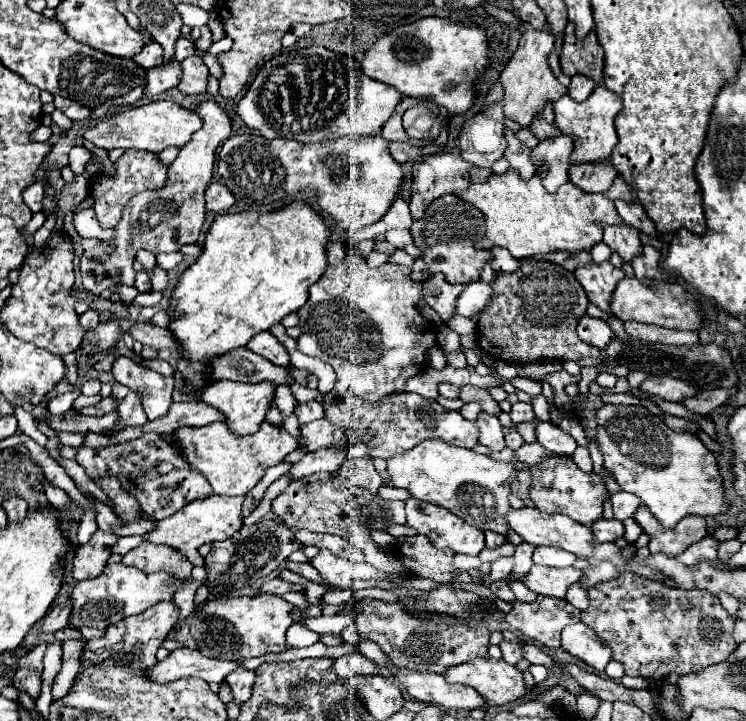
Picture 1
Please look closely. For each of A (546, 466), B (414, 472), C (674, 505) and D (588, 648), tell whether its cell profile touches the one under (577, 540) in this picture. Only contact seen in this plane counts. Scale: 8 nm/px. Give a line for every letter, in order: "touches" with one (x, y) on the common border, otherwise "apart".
A: touches (563, 514)
B: touches (505, 518)
C: apart
D: apart

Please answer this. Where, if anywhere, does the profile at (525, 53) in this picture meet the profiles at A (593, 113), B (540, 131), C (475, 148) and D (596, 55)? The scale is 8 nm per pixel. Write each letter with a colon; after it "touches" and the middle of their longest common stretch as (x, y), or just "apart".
A: touches (558, 99)
B: touches (537, 112)
C: touches (503, 110)
D: touches (562, 43)

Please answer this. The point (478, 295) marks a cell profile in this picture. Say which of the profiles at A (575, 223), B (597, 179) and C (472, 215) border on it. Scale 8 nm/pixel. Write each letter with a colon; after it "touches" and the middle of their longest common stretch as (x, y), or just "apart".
A: apart
B: apart
C: touches (471, 281)

